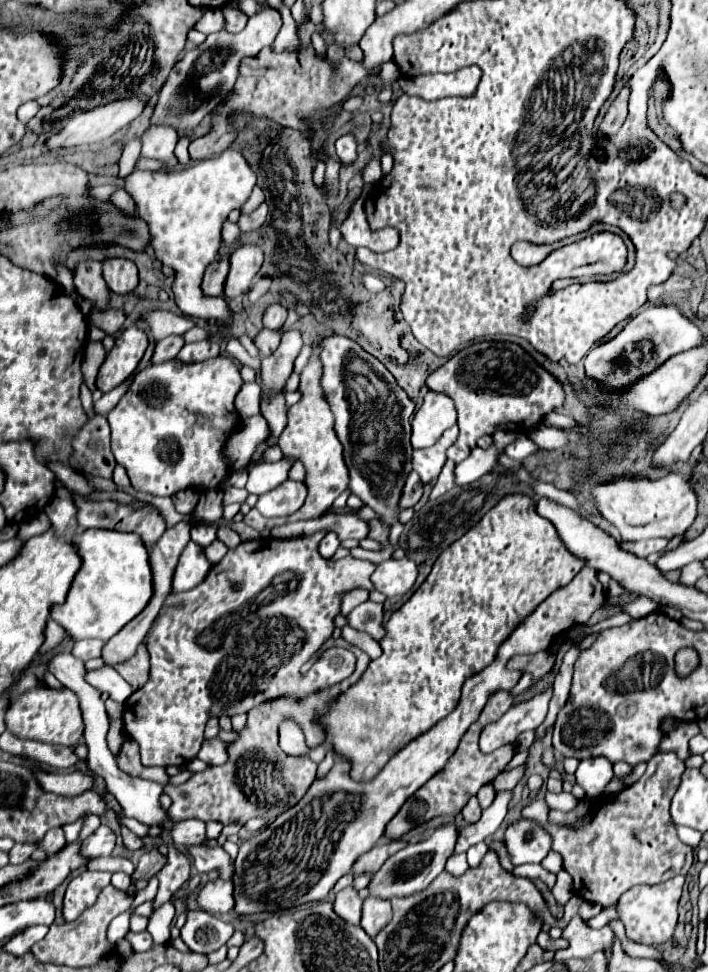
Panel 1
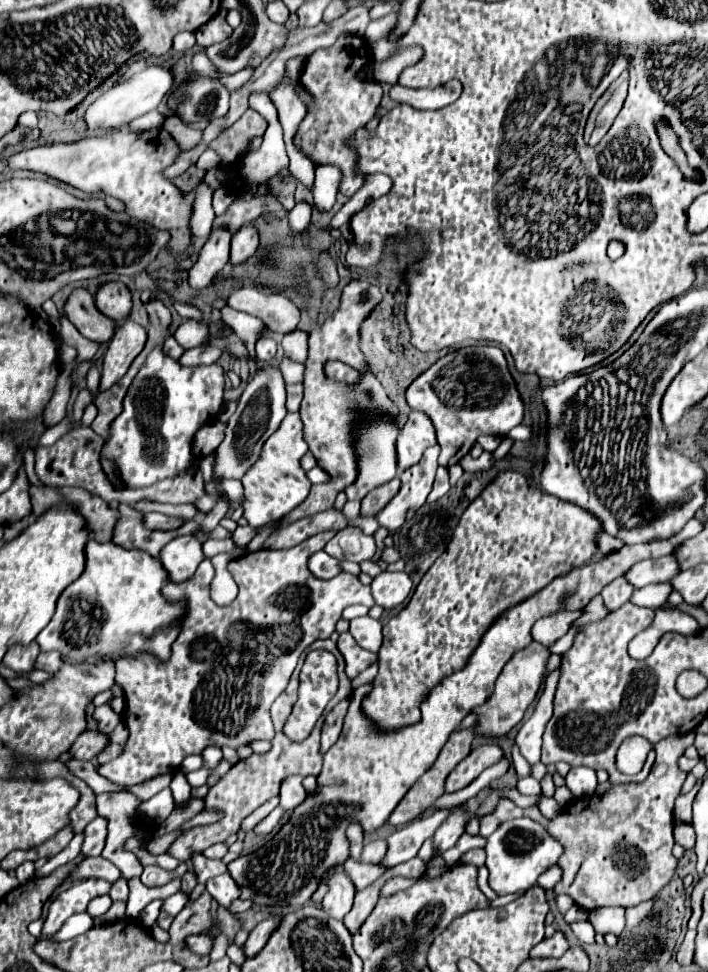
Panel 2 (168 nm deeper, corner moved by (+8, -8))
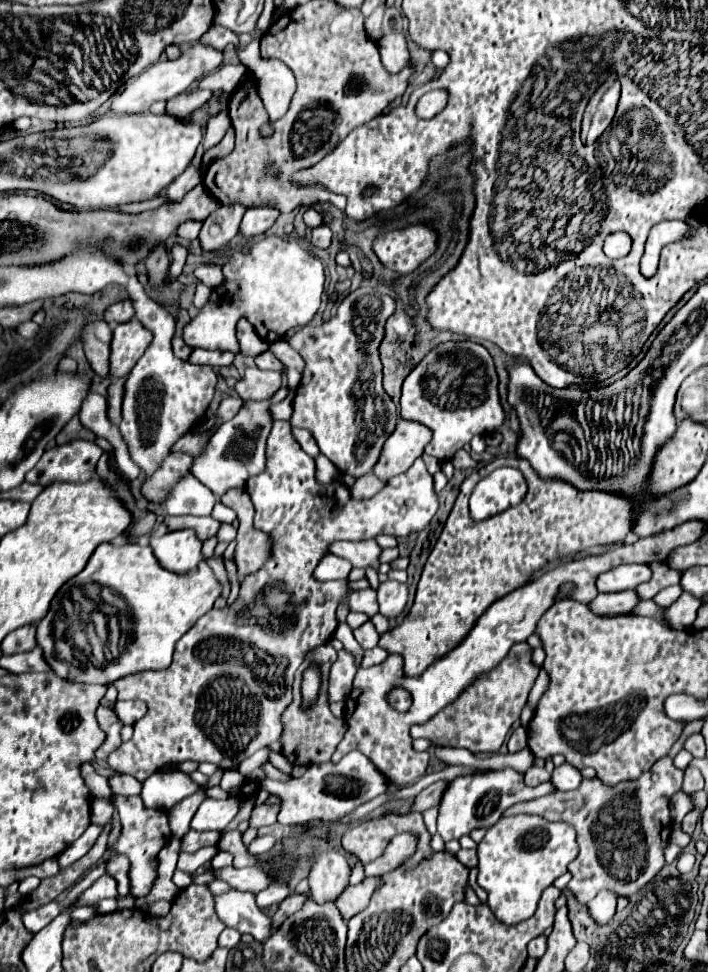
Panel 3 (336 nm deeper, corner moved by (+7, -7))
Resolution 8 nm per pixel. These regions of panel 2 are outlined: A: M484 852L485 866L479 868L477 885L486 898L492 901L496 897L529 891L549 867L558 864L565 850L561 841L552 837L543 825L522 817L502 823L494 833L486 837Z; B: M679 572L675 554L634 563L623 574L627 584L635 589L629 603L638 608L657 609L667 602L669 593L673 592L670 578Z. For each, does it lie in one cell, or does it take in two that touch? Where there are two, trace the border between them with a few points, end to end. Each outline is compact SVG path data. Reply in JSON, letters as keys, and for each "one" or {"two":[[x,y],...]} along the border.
{"A":{"two":[[484,866],[488,872],[487,884],[497,896]]},"B":{"two":[[668,582],[647,584],[635,589]]}}

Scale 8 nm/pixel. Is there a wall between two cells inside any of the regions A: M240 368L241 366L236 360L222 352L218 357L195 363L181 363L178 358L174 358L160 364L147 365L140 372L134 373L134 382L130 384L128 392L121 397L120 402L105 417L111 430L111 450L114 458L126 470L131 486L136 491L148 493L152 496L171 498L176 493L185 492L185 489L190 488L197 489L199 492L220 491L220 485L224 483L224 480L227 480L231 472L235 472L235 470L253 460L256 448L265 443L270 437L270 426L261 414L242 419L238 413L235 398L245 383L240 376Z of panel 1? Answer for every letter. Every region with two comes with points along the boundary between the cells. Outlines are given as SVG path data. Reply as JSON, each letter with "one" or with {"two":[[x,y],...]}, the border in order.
{"A":{"two":[[242,419],[225,443],[224,451],[229,458],[229,468],[231,471]]}}

